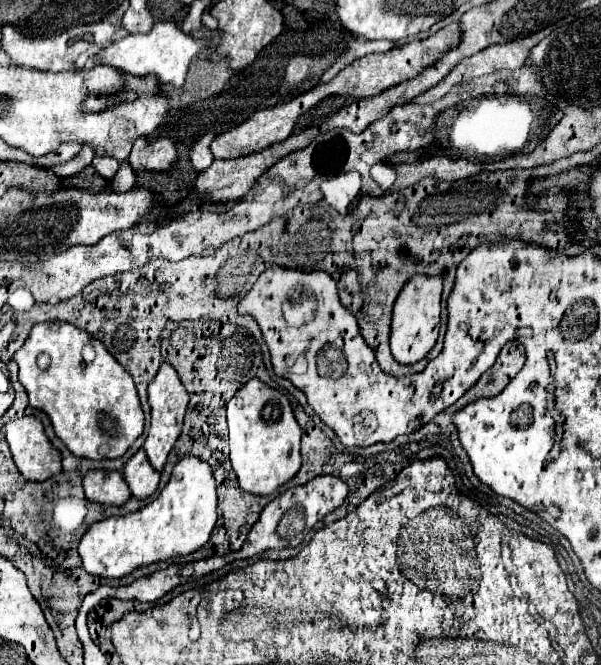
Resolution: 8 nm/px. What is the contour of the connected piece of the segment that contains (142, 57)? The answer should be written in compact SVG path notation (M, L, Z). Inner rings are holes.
M160 21L154 23L150 33L144 35L126 35L120 41L110 43L106 49L102 49L96 57L96 63L100 65L110 65L122 73L128 73L132 77L146 77L146 75L156 75L156 81L162 85L172 85L180 89L184 85L184 77L188 71L188 65L210 47L210 41L204 39L194 39L192 35L182 33L174 21Z

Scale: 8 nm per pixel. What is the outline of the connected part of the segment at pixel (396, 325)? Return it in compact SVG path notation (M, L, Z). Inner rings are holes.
M416 275L412 277L402 293L396 299L394 315L392 315L392 333L390 333L390 347L392 355L402 365L414 365L422 361L428 351L438 341L440 331L440 301L442 301L442 279L440 277L426 277Z

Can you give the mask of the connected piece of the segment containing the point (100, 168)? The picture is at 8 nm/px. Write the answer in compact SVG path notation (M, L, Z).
M96 155L96 157L92 159L92 167L96 169L96 173L98 173L100 177L112 179L114 173L118 171L120 163L118 163L114 157L110 157L110 155Z

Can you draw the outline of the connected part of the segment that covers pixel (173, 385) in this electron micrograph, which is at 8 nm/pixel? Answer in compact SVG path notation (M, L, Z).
M162 363L158 375L148 385L148 397L150 397L150 407L152 407L152 421L150 421L150 433L148 433L146 443L144 443L144 451L146 451L148 461L152 463L152 467L156 471L162 471L164 463L168 459L168 453L172 451L176 439L180 437L182 421L184 421L184 413L186 413L190 397L188 397L186 389L184 389L176 369L170 363Z

